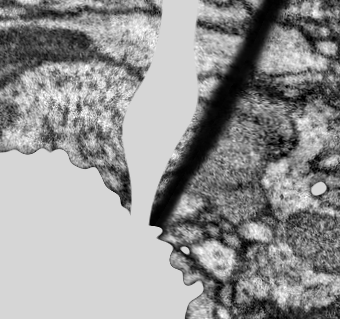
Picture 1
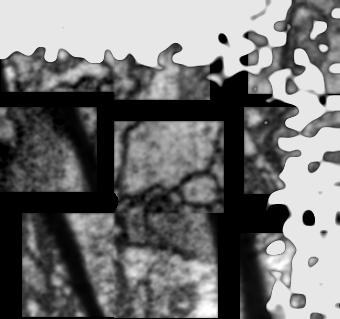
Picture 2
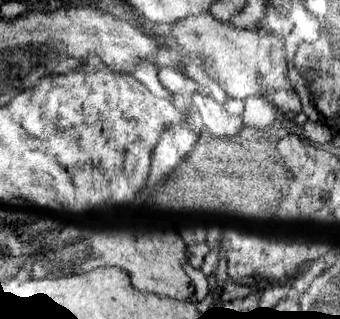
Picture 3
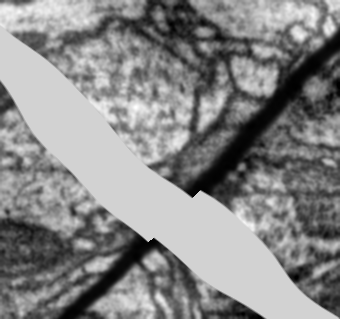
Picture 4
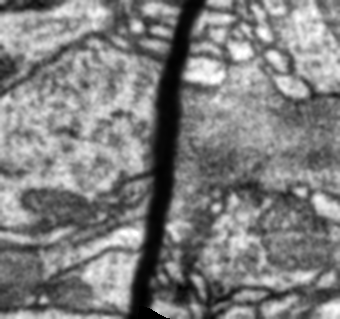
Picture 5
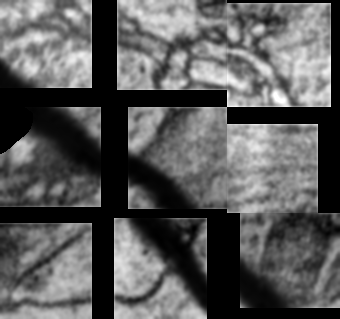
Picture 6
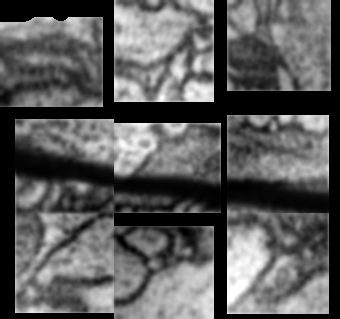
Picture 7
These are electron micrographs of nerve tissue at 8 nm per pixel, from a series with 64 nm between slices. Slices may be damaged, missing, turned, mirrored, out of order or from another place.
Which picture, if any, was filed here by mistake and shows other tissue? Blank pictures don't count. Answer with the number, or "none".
none

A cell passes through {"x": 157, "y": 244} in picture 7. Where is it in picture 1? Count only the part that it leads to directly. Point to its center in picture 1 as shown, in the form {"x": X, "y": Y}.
{"x": 218, "y": 260}

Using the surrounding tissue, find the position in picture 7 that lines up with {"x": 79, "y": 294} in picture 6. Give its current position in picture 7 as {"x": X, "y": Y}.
{"x": 102, "y": 269}

